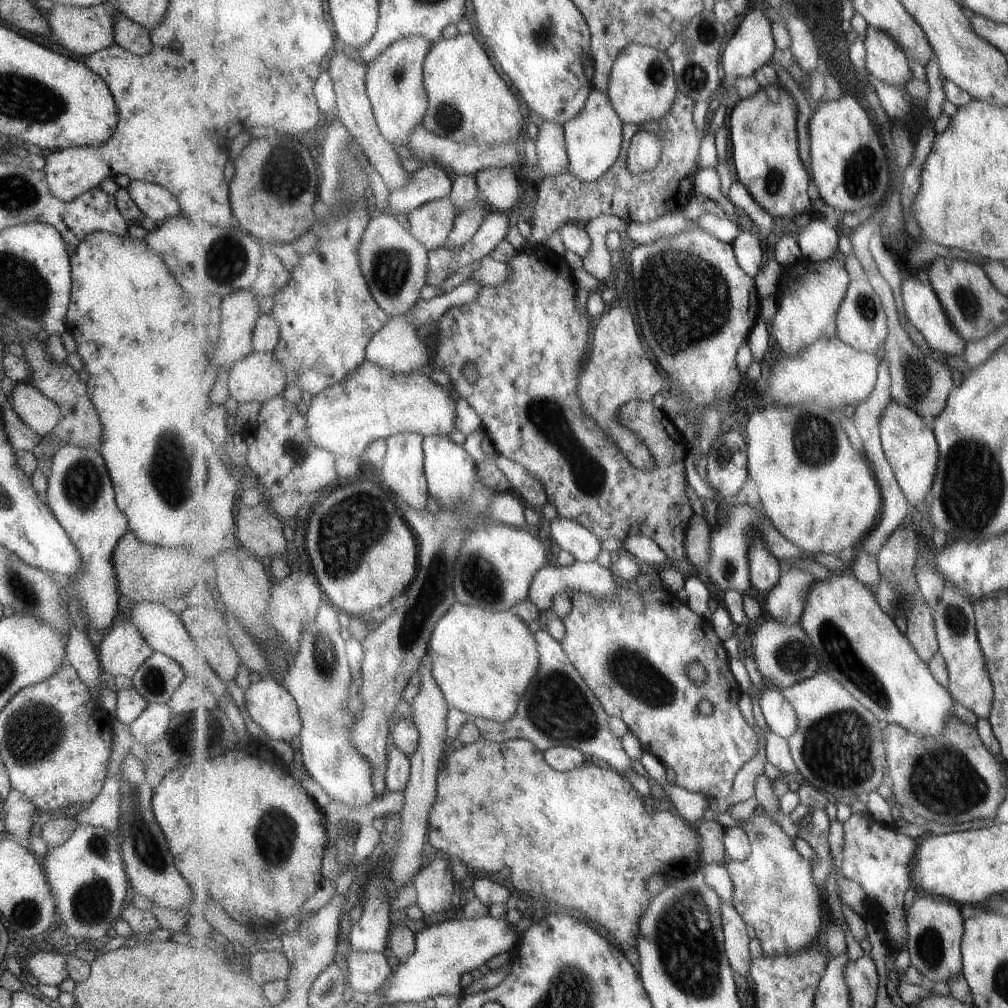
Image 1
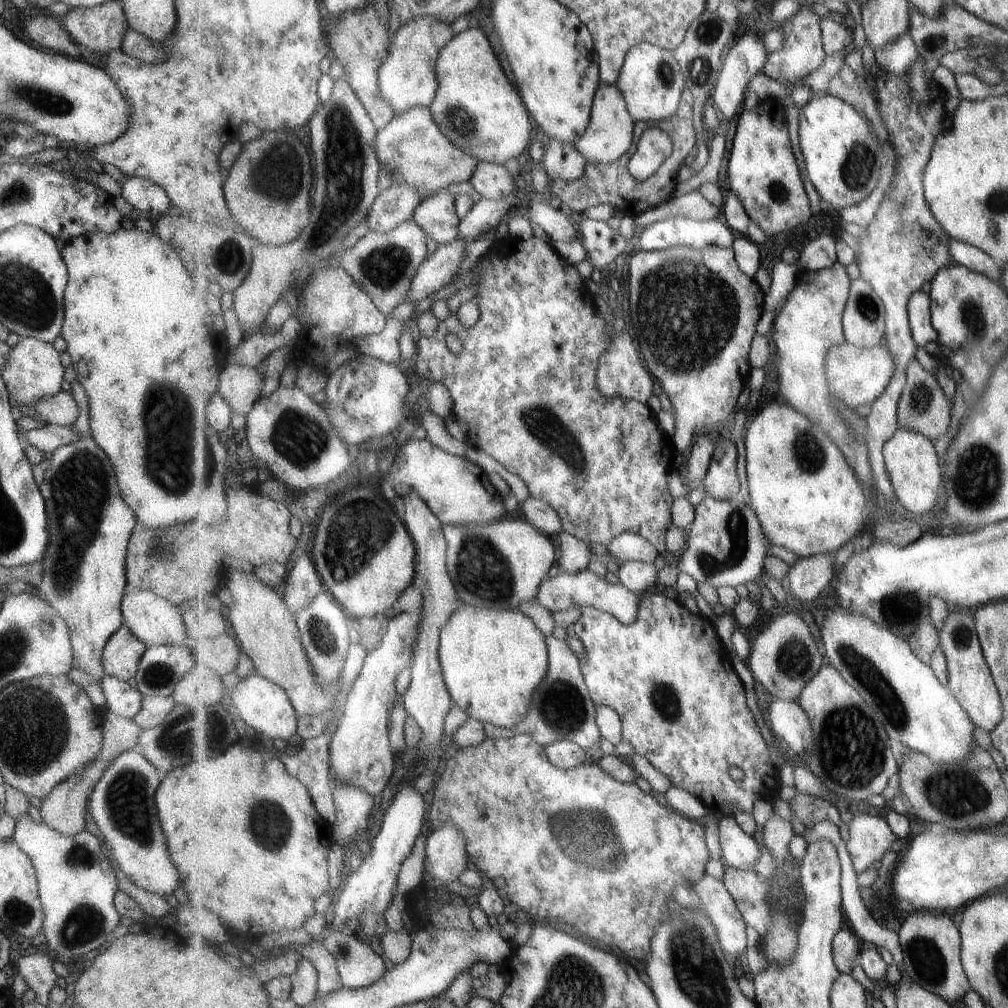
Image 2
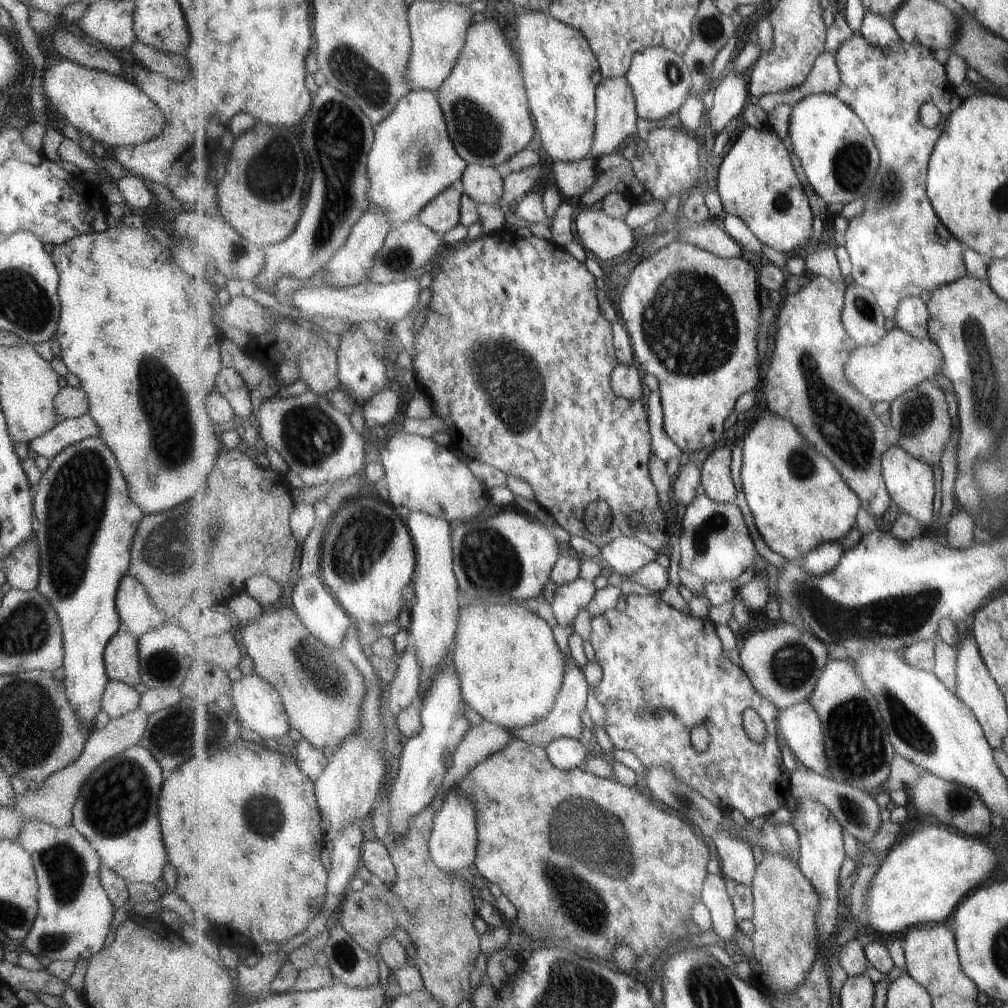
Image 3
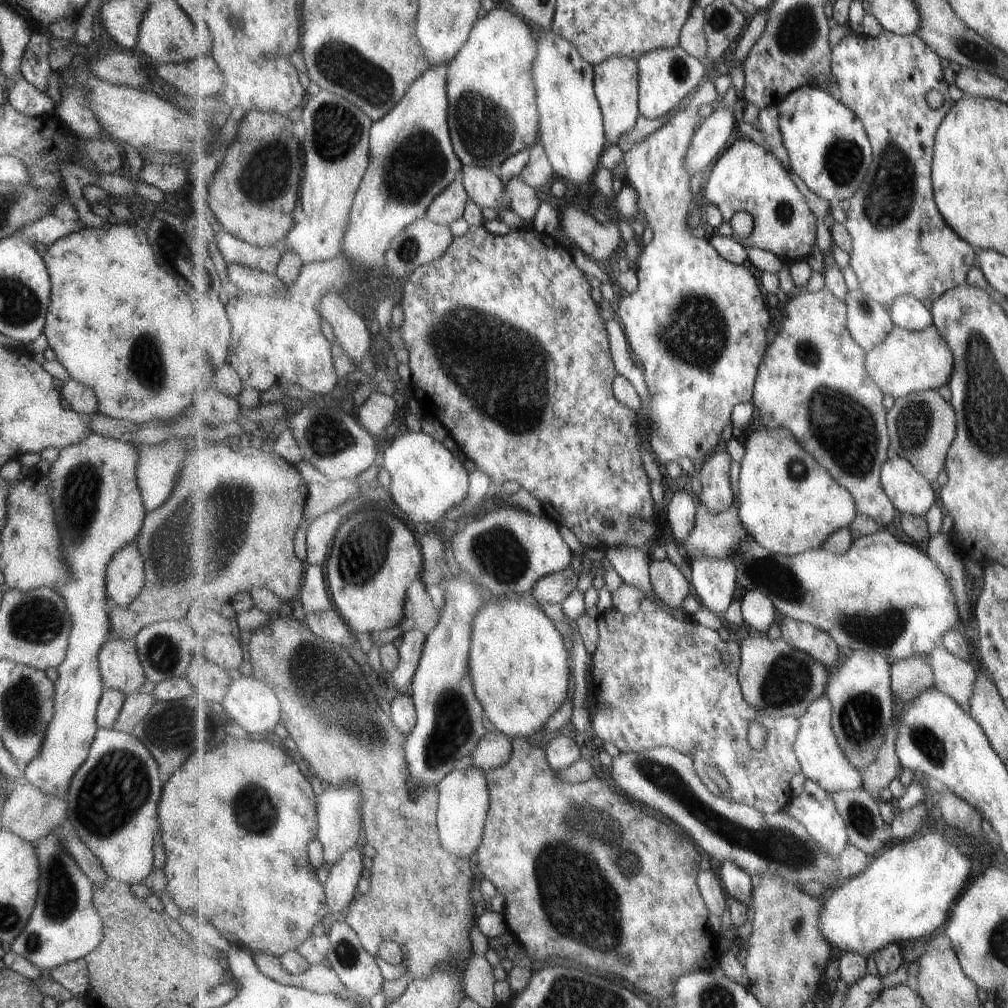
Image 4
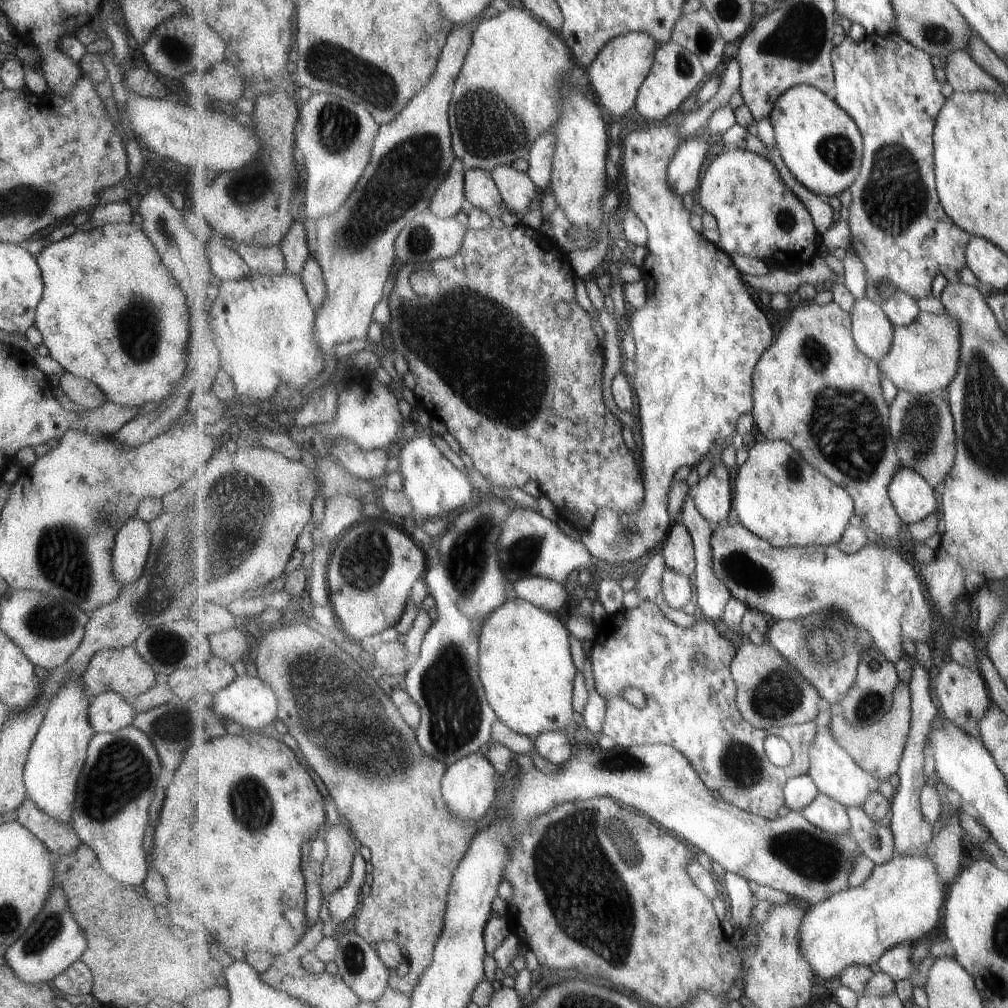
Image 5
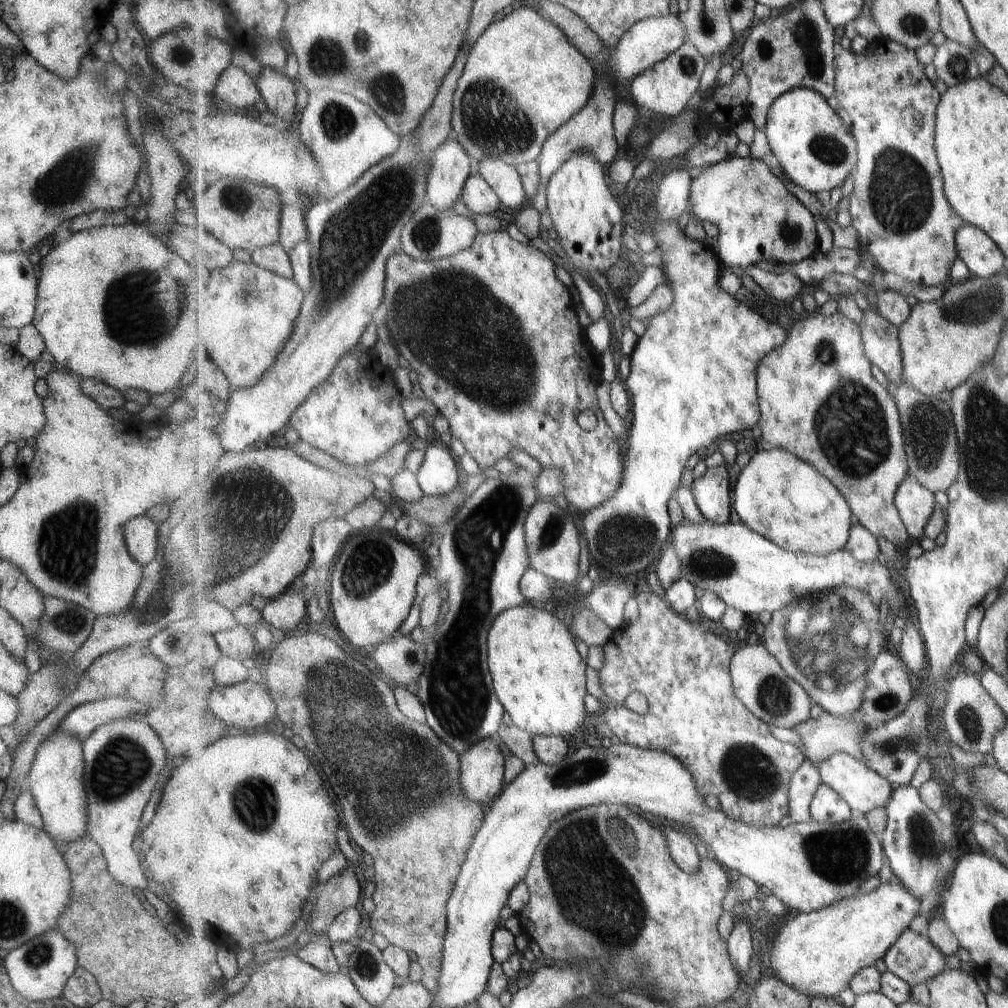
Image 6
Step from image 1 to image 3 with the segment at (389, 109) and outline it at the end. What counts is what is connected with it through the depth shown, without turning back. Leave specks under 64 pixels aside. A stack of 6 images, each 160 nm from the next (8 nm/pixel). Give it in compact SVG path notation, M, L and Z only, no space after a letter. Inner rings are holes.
M414 1L409 6L408 21L412 34L412 53L406 79L410 90L437 92L451 76L464 49L469 27L473 24L473 10L466 3Z

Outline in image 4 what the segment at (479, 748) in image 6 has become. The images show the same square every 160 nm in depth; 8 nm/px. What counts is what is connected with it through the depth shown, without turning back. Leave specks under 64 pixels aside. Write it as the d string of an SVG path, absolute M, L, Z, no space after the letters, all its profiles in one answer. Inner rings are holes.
M477 766L467 769L452 770L438 784L440 800L438 809L438 830L445 850L458 857L469 857L475 854L482 843L483 830L491 806L490 790L485 772Z

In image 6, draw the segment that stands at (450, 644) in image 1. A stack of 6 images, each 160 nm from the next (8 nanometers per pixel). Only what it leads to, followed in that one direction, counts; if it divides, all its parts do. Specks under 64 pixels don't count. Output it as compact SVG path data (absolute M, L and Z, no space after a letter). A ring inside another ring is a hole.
M529 602L503 611L488 634L488 663L495 678L494 687L513 722L532 736L562 736L579 739L587 718L585 696L588 693L587 662L581 658L573 632L567 628L564 615L550 607Z

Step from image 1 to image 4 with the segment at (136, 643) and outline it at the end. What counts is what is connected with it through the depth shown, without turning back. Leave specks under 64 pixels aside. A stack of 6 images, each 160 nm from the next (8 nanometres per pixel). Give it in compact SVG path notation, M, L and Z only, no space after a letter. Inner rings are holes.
M134 639L106 640L97 653L98 673L105 689L115 689L125 696L137 693L145 682L137 658Z

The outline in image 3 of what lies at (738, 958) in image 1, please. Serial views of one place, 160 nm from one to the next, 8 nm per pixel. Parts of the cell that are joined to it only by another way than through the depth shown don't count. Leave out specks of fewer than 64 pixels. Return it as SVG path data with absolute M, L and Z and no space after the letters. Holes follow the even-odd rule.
M709 875L705 879L702 902L710 913L714 930L721 937L721 941L733 940L739 926L724 876Z

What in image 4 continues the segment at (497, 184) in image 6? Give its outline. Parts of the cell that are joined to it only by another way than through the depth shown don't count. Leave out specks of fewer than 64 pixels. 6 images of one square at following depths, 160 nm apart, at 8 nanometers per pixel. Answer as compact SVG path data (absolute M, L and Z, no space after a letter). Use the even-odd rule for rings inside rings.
M521 177L512 178L506 185L504 183L504 189L509 206L530 224L542 203L537 189L530 187Z

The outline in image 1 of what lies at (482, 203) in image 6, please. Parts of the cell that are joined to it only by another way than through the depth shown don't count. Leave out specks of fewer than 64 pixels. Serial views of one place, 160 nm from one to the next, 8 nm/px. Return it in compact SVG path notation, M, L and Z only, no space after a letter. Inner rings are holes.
M491 167L475 174L480 196L497 212L518 206L523 188L510 167Z

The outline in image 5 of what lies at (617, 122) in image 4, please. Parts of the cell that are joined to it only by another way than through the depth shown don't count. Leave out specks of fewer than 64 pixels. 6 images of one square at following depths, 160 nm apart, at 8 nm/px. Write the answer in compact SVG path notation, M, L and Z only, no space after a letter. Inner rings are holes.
M627 33L609 41L599 53L596 61L588 67L591 85L611 115L619 120L636 108L636 100L645 79L651 74L656 50L660 44L649 33Z

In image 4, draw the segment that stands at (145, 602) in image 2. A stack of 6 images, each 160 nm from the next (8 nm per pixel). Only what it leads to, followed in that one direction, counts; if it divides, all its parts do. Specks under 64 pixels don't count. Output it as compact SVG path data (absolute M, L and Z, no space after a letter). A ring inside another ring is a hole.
M135 541L124 544L105 565L106 596L111 604L126 607L144 583L142 556Z

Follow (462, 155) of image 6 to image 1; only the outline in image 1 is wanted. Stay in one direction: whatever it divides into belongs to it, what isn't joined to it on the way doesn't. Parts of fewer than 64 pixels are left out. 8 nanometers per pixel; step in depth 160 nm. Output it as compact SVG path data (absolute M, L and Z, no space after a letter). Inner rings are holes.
M439 199L420 206L408 214L411 234L427 250L440 249L448 244L456 225L458 210L449 199Z

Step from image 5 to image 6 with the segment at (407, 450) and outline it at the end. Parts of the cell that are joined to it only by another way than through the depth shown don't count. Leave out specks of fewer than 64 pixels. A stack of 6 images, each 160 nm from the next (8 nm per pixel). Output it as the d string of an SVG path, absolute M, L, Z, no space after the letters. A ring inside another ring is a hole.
M431 444L425 449L425 458L416 475L427 496L440 497L453 492L463 474L448 448Z

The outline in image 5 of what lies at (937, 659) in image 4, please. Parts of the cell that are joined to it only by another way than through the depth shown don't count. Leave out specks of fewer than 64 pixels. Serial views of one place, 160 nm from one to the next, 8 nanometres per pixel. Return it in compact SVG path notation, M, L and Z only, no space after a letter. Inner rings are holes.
M951 658L939 669L935 678L935 690L940 701L939 709L949 721L955 723L955 726L977 738L981 736L980 722L991 709L985 683L984 675L980 671L961 666Z

